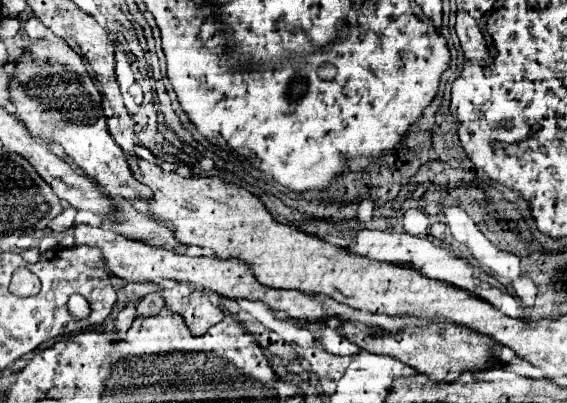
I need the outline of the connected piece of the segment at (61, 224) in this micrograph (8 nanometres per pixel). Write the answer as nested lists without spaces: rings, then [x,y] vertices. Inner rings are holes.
[[[68,206],[60,216],[56,216],[52,222],[50,222],[50,228],[54,232],[68,232],[72,226],[74,226],[74,218],[76,218],[76,210],[72,206]]]

